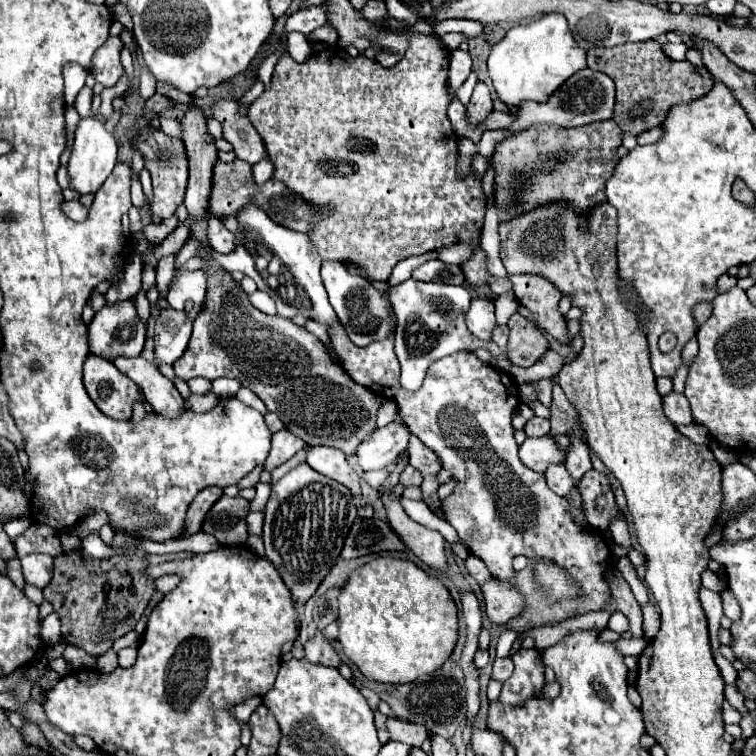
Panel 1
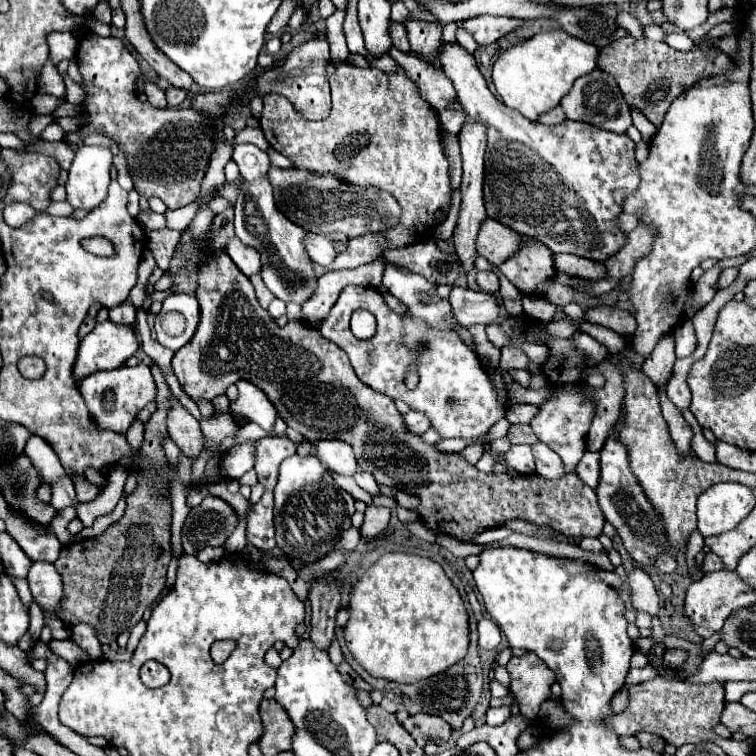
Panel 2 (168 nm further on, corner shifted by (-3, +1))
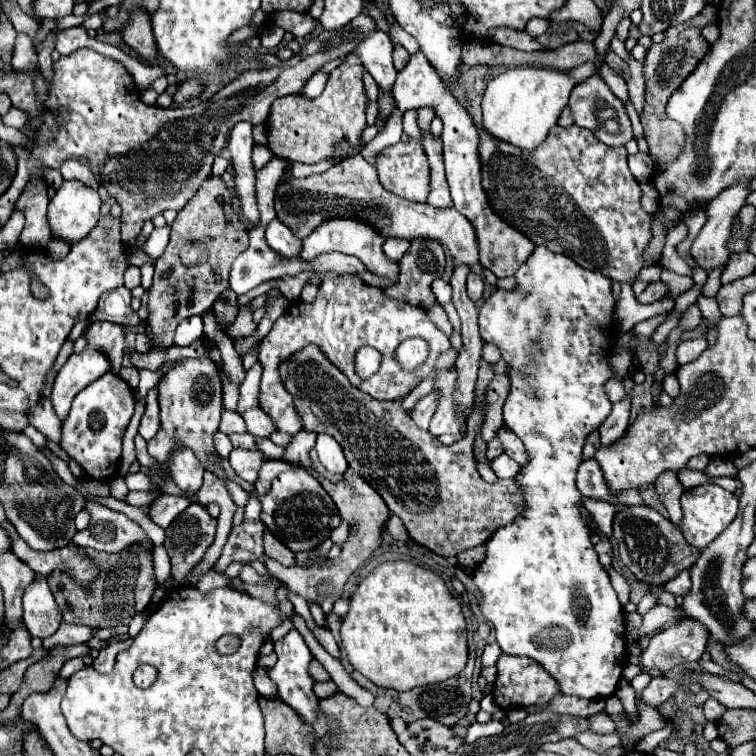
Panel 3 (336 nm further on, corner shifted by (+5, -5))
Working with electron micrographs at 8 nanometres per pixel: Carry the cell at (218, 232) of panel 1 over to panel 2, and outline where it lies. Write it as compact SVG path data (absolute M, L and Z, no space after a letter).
M228 238L226 242L226 252L228 256L234 260L234 264L246 274L246 276L252 276L258 272L258 252L254 252L254 248L242 244L238 238Z

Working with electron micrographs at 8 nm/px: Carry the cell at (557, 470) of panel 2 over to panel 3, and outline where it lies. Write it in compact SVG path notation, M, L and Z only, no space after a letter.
M500 426L500 428L496 430L496 438L500 440L500 444L504 446L504 452L506 452L512 460L516 460L518 464L526 462L526 450L524 450L522 442L520 442L506 426Z

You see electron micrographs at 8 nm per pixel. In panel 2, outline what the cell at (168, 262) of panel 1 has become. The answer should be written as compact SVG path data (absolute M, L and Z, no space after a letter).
M166 228L162 232L146 232L146 236L148 236L148 248L154 252L158 268L166 272L170 266L170 258L173 257L174 248L180 242L182 232Z

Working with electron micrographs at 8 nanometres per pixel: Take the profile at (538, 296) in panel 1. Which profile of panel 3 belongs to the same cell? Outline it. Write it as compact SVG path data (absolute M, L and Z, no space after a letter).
M420 54L410 58L406 70L398 72L398 78L394 84L394 102L396 102L396 106L394 106L394 112L390 116L386 130L378 132L376 138L362 148L362 156L366 158L366 162L370 162L374 166L378 154L382 154L384 148L400 142L402 116L406 110L432 106L436 110L436 116L440 116L444 122L444 132L440 138L442 138L442 148L444 148L444 166L446 166L450 196L452 196L454 208L460 214L466 214L466 218L470 220L470 224L476 230L480 264L484 268L488 268L490 272L494 272L498 278L512 276L512 272L518 270L518 266L522 266L522 262L526 262L526 258L534 252L534 244L526 236L518 234L518 230L514 230L508 222L498 218L498 214L490 208L486 190L482 188L482 176L480 176L480 168L482 168L480 158L478 158L478 140L480 138L478 138L478 132L476 132L470 116L466 114L466 110L452 98L450 90L446 90L444 82L436 74L436 70Z

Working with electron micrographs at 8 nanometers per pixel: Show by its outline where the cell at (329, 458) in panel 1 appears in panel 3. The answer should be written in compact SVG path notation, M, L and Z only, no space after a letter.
M318 434L316 452L318 452L320 462L328 468L328 472L344 474L348 470L348 462L344 458L344 452L338 446L338 442L334 442L334 438L330 434Z

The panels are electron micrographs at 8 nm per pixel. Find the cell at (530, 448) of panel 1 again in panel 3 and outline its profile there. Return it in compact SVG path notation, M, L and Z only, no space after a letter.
M500 454L496 460L492 460L492 470L494 470L494 474L500 478L500 480L504 480L504 478L514 478L516 474L518 474L518 470L520 470L520 466L518 466L518 462L514 462L510 456L506 456L506 454Z

